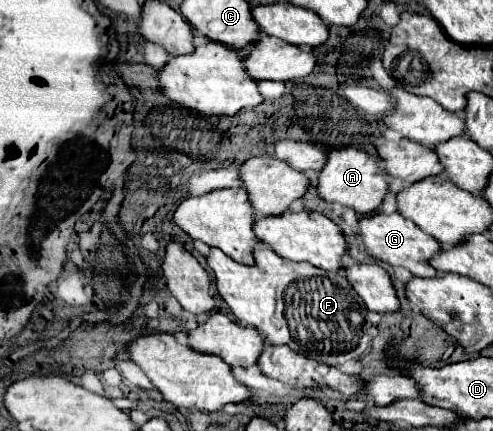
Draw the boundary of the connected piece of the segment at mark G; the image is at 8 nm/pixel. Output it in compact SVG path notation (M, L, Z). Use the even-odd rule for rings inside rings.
M380 212L380 214L374 214L374 216L362 218L360 220L360 230L362 230L360 240L364 242L366 250L374 258L378 258L382 262L388 262L392 266L404 266L414 276L422 276L422 278L436 278L436 276L440 276L440 272L430 266L430 260L436 254L442 252L442 244L434 236L422 232L412 220L408 220L408 218L400 216L400 214L390 214L388 216L388 214Z

